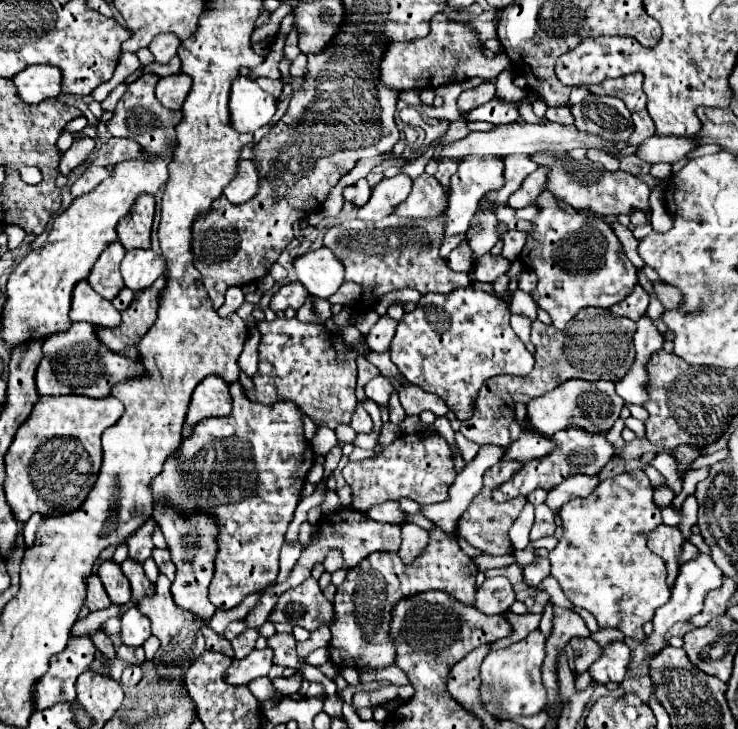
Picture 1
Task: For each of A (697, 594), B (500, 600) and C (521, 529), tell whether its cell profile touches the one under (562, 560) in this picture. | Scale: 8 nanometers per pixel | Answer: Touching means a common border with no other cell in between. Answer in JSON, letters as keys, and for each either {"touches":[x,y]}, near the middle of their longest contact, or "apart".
{"A":{"touches":[662,604]},"B":"apart","C":"apart"}

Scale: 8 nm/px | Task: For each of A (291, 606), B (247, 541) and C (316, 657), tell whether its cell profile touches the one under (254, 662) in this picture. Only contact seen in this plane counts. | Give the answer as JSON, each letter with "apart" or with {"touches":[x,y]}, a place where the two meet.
{"A":"apart","B":"apart","C":"apart"}

